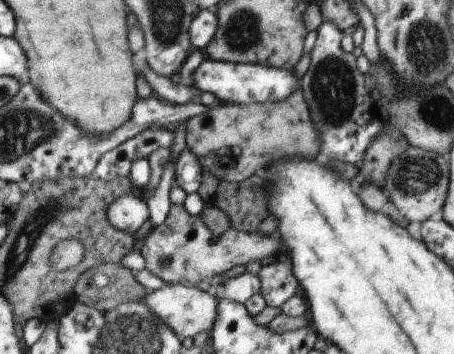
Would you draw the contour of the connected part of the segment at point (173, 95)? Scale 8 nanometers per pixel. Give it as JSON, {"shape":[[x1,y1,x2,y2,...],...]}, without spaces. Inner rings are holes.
{"shape":[[147,64,140,66,136,72,146,80,152,94,162,98,167,103,183,105,202,97,202,93,198,89,194,87,188,88,188,86,177,82,176,79,160,76,152,72]]}

